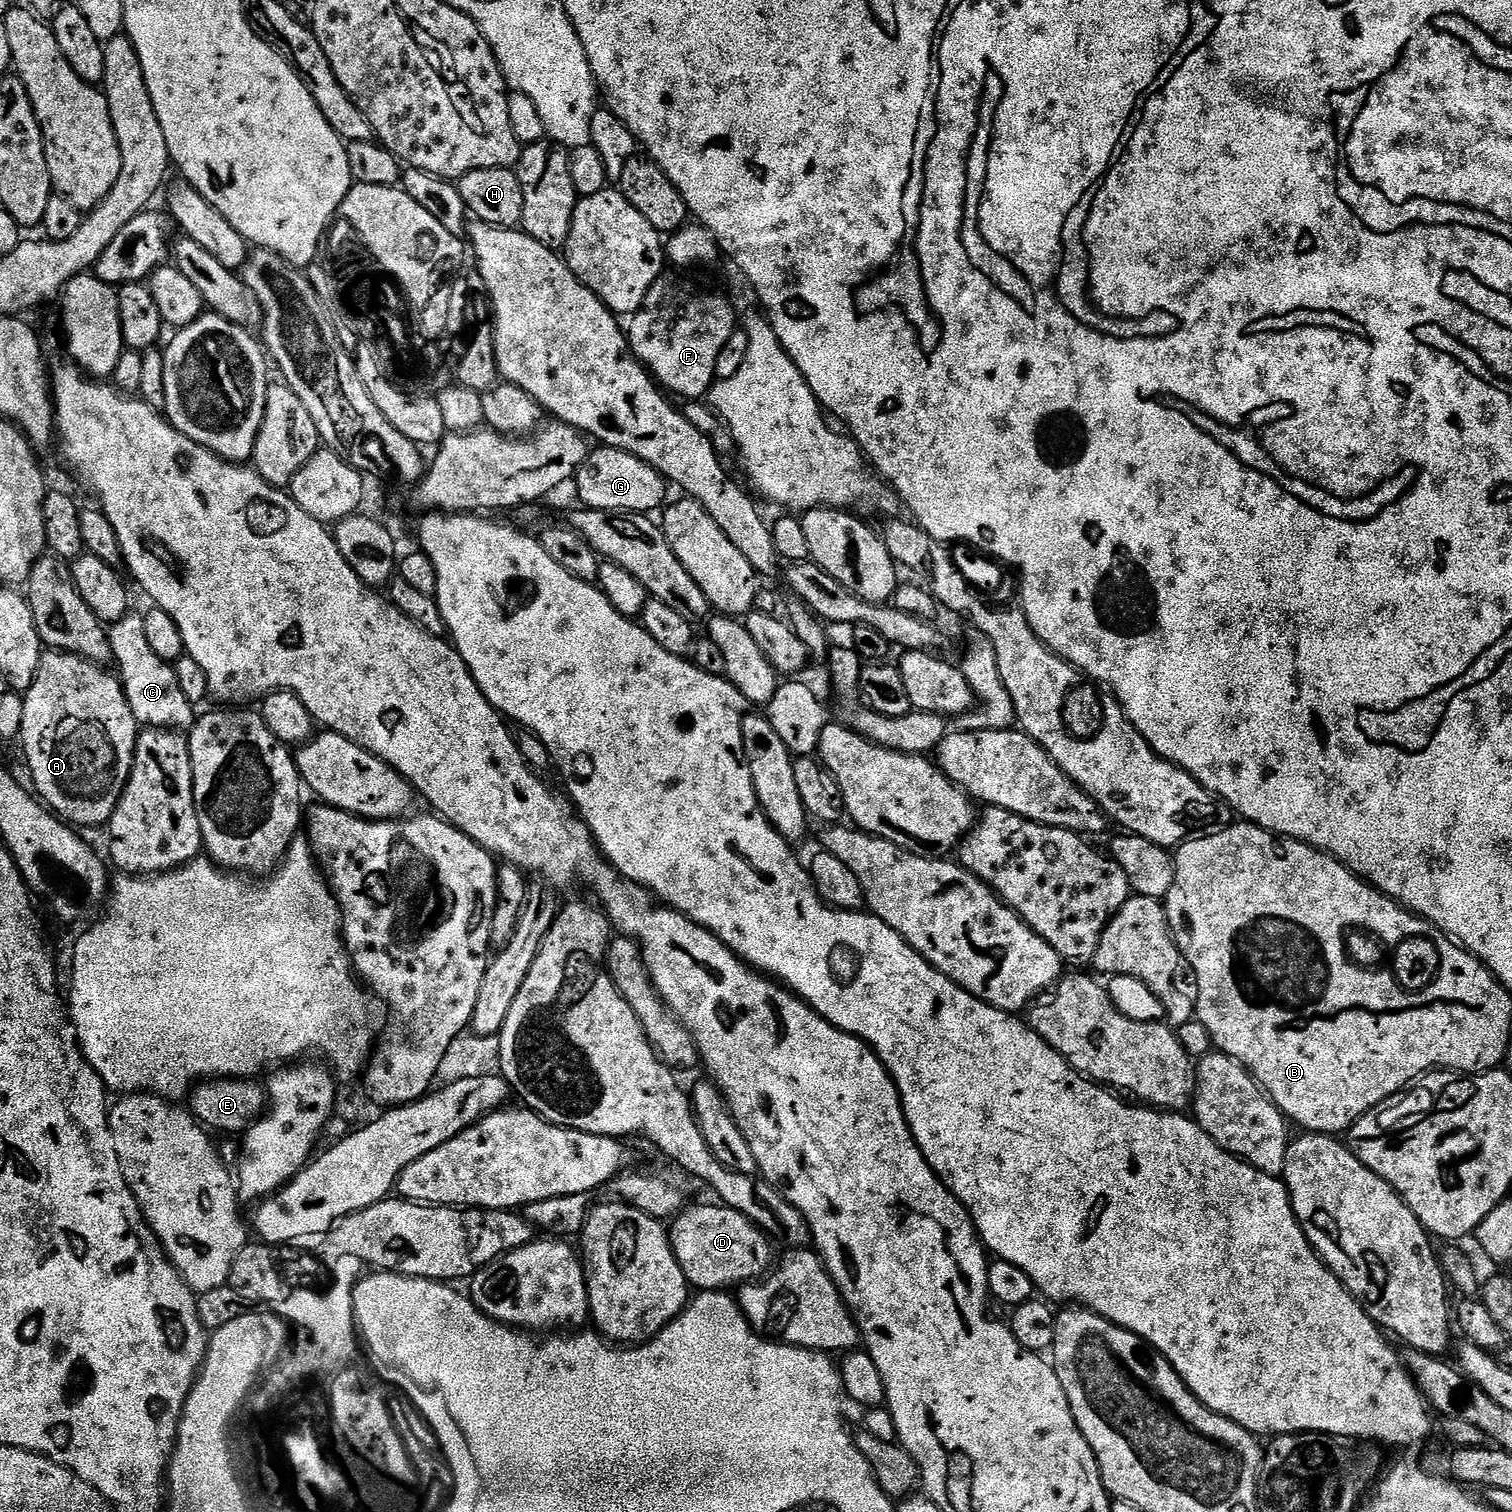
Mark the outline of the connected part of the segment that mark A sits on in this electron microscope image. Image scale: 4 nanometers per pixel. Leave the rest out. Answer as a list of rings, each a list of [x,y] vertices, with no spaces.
[[[48,650],[41,655],[40,665],[36,670],[36,676],[32,679],[32,684],[28,691],[23,693],[24,709],[22,710],[21,730],[18,735],[18,743],[24,747],[24,760],[28,763],[28,768],[32,771],[32,784],[35,795],[55,815],[69,825],[80,828],[92,828],[95,824],[107,825],[112,811],[116,808],[117,801],[120,800],[120,793],[128,779],[128,771],[132,769],[132,754],[136,749],[136,738],[138,735],[138,725],[130,706],[124,697],[124,688],[119,679],[111,671],[105,670],[101,665],[94,664],[90,660],[84,660],[80,656],[74,656],[70,652],[63,650]]]

